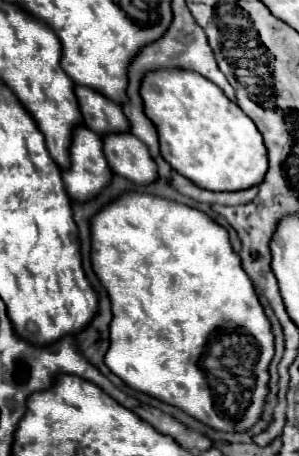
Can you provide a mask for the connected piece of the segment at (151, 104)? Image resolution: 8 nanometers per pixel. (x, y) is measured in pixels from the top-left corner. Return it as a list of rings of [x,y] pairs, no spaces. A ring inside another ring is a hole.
[[[157,70],[143,78],[145,114],[159,130],[161,154],[175,172],[211,192],[239,192],[259,186],[267,174],[267,150],[251,118],[213,82],[183,70]]]

